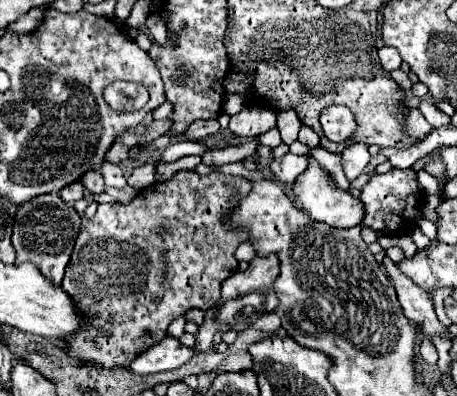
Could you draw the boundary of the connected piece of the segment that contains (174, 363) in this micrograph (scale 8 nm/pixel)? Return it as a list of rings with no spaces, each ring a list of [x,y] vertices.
[[[167,336],[161,342],[153,344],[153,348],[147,348],[145,352],[141,352],[129,364],[129,370],[141,376],[155,374],[155,372],[167,372],[167,370],[175,370],[181,364],[185,364],[191,356],[193,356],[193,348],[187,348],[179,344],[177,338]]]

